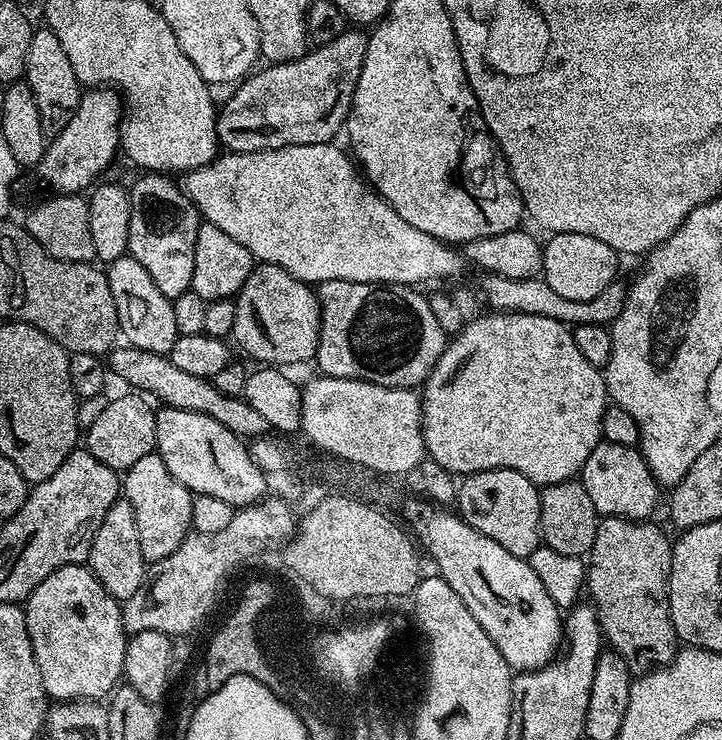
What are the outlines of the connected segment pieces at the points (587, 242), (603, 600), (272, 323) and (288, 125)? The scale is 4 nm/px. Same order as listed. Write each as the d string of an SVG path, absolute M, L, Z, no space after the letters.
M557 232L547 237L543 245L544 271L542 279L550 285L562 298L571 300L589 300L606 286L610 286L617 279L616 260L618 253L606 246L606 242L598 242L598 238L590 238L586 234L566 234Z
M605 516L594 534L594 546L586 557L586 592L600 619L600 630L611 651L616 652L636 674L652 672L669 664L678 651L678 637L670 618L668 579L673 541L653 522Z
M259 263L237 292L233 341L257 363L290 368L315 357L320 341L320 302L317 293L277 264Z
M346 30L339 38L334 42L326 42L326 46L321 48L313 47L311 50L305 51L304 55L297 58L297 60L291 60L285 64L273 64L269 63L268 68L264 68L261 72L259 70L253 71L251 75L247 77L235 89L236 93L240 96L240 110L254 110L256 114L260 112L260 116L256 116L258 120L278 120L278 126L272 126L272 128L280 128L278 130L278 142L270 142L272 148L285 148L286 146L306 146L307 144L327 144L335 141L336 135L341 135L342 129L347 125L348 112L352 108L352 99L354 98L354 90L358 86L358 74L362 74L362 62L366 58L366 46L368 45L368 36L365 33L360 33L360 30Z

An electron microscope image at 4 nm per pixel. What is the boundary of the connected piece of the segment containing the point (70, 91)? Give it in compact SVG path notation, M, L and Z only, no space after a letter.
M47 26L37 27L32 33L24 76L34 94L34 102L38 102L38 118L42 118L45 137L57 136L78 110L82 85L74 74L74 66L70 66L70 58L66 58L66 50L62 50L62 42L58 42Z

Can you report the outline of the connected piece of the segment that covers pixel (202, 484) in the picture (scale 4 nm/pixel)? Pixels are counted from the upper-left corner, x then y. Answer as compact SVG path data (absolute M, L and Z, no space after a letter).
M161 407L156 414L155 451L166 462L166 470L197 496L210 494L210 498L230 502L233 509L239 510L265 495L266 474L257 466L249 445L226 430L222 422L214 422L201 412Z

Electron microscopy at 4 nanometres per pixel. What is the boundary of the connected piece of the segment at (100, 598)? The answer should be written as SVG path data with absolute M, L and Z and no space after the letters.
M84 564L54 570L30 593L23 609L48 698L56 702L96 700L107 697L121 683L128 645L121 607L121 601L115 600Z

